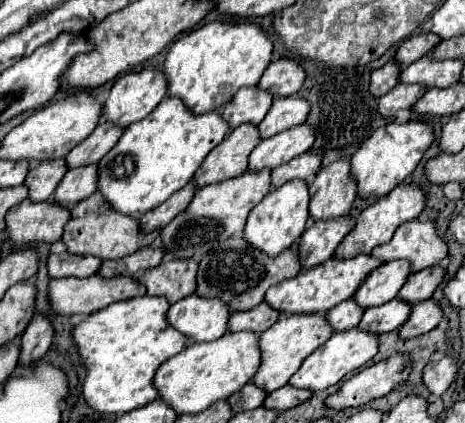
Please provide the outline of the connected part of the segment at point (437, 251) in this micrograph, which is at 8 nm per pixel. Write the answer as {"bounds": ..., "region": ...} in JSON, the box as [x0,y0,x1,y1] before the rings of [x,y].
{"bounds":[371,220,447,272],"region":[[[411,220],[401,224],[391,242],[377,246],[371,256],[381,262],[409,260],[411,272],[419,272],[447,258],[447,244],[437,236],[431,220]]]}

